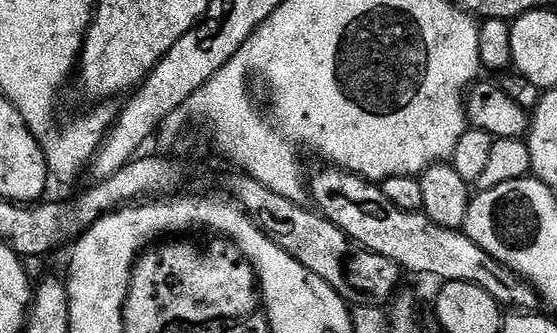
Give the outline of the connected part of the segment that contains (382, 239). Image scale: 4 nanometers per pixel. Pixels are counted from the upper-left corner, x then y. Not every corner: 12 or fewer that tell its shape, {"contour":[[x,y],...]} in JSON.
{"contour":[[334,165],[314,210],[404,272],[481,285],[504,308],[541,300],[462,230],[397,209]]}

